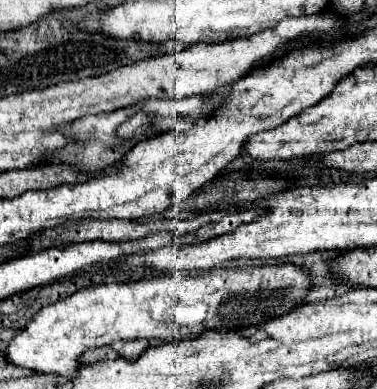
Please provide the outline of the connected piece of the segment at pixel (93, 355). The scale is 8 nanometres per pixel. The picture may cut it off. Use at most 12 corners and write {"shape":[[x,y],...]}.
{"shape":[[109,346],[89,348],[81,354],[81,364],[111,360],[117,354]]}

